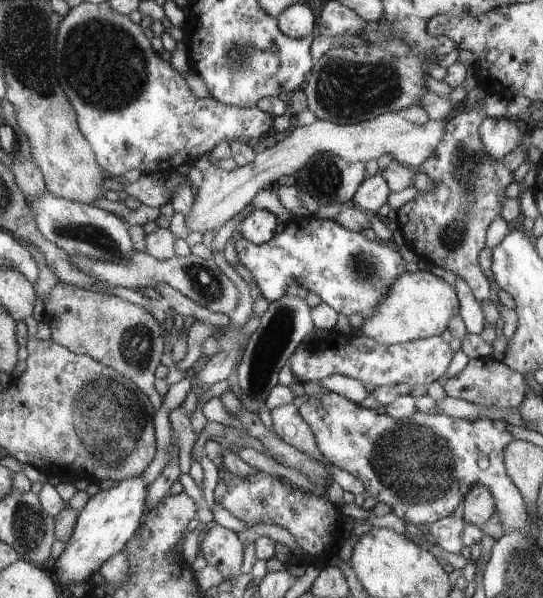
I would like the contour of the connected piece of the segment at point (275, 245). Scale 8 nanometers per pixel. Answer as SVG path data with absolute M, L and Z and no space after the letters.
M314 215L292 217L284 223L280 233L262 245L252 243L238 233L231 239L238 263L250 271L266 301L276 303L286 295L288 285L294 281L346 316L360 313L365 318L376 313L381 299L404 274L407 264L386 242L368 241L364 234L351 232L334 220L323 220Z

